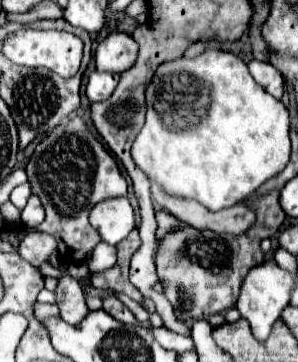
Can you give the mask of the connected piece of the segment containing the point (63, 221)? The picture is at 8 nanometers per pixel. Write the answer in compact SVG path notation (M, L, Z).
M75 116L67 126L57 126L43 142L37 144L29 164L25 166L33 194L39 196L45 208L45 220L36 230L51 234L63 242L77 262L93 252L101 242L89 224L89 212L97 202L127 196L127 182L121 176L117 162L101 146L101 142L87 130L85 122Z

